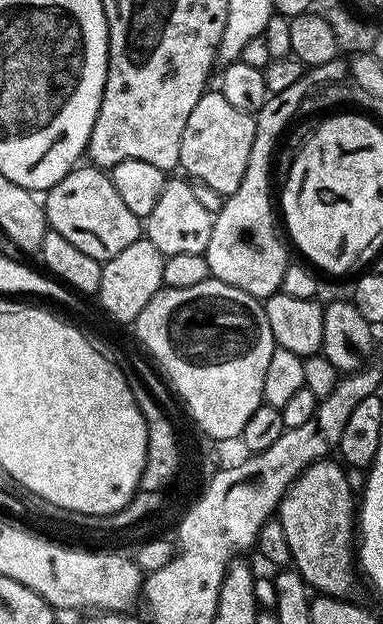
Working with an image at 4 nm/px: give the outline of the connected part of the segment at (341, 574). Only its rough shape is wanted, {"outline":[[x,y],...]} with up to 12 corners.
{"outline":[[316,461],[283,495],[292,568],[318,594],[350,596],[351,477]]}

